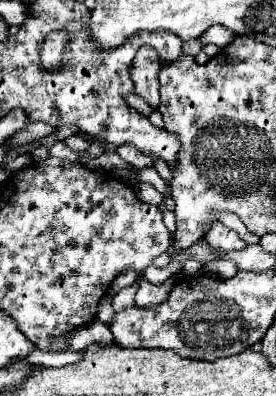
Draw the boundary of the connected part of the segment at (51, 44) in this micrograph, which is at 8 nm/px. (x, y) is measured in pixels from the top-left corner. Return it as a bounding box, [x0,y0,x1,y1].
[40,30,66,70]

